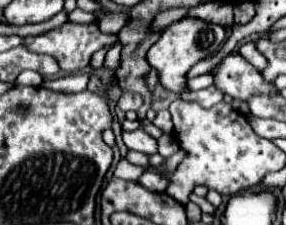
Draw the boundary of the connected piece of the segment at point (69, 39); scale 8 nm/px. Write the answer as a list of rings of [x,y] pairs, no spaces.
[[[63,23],[47,33],[27,37],[25,45],[43,55],[51,55],[65,73],[77,73],[101,47],[117,41],[117,35],[103,35],[97,23]]]

